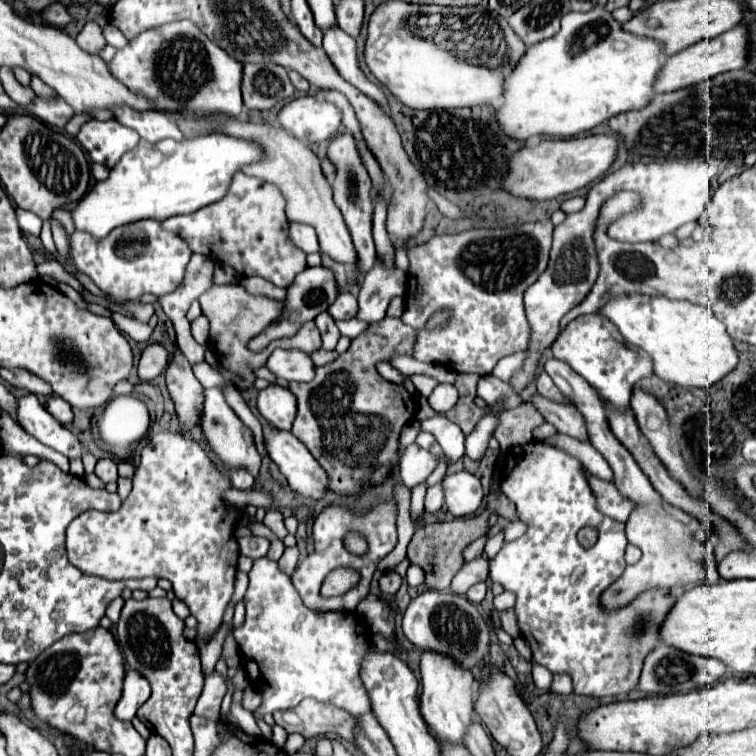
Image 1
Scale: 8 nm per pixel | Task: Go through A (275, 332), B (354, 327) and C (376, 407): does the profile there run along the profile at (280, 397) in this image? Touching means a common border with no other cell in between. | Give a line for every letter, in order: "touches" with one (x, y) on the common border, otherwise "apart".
A: apart
B: apart
C: touches (296, 406)

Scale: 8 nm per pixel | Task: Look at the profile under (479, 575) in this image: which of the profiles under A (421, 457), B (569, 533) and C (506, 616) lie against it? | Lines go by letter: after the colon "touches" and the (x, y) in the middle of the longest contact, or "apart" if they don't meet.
A: apart
B: touches (488, 570)
C: apart

